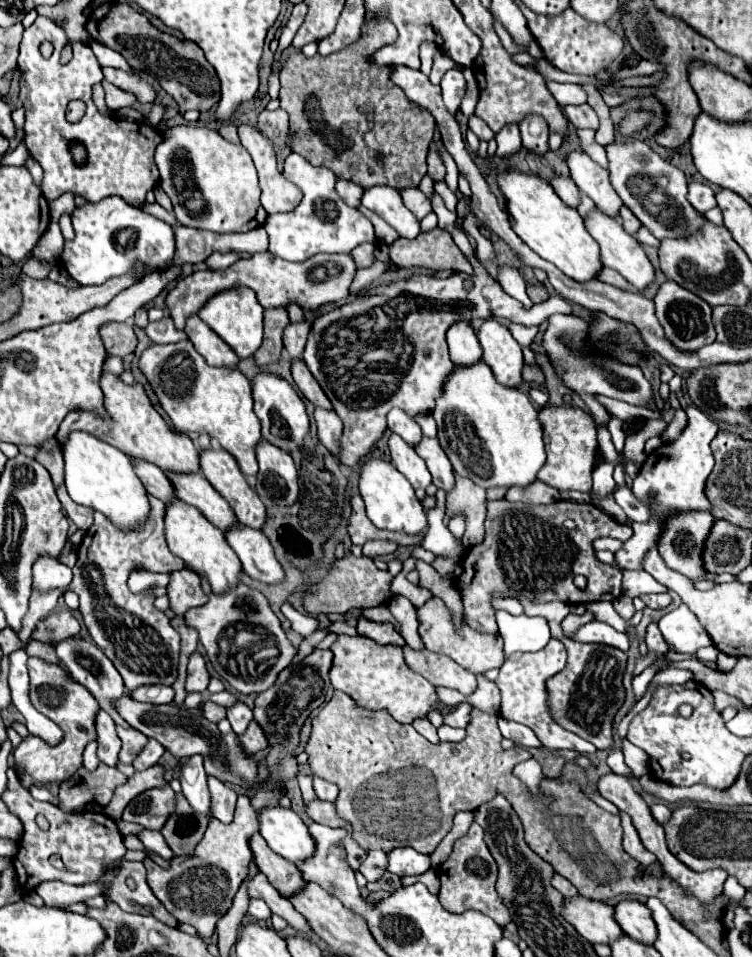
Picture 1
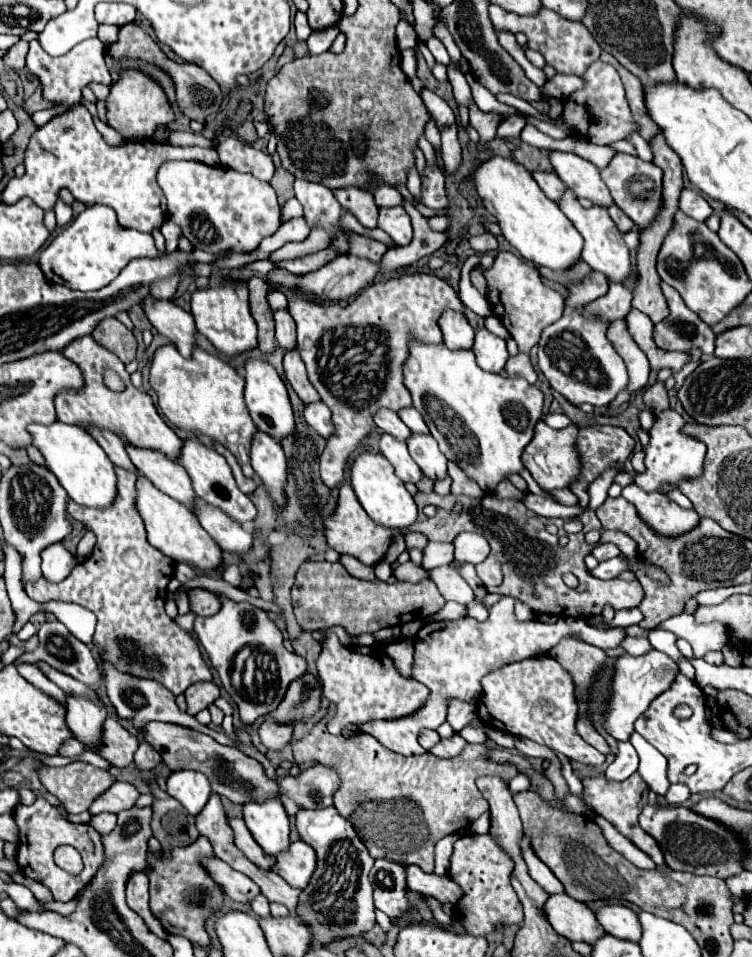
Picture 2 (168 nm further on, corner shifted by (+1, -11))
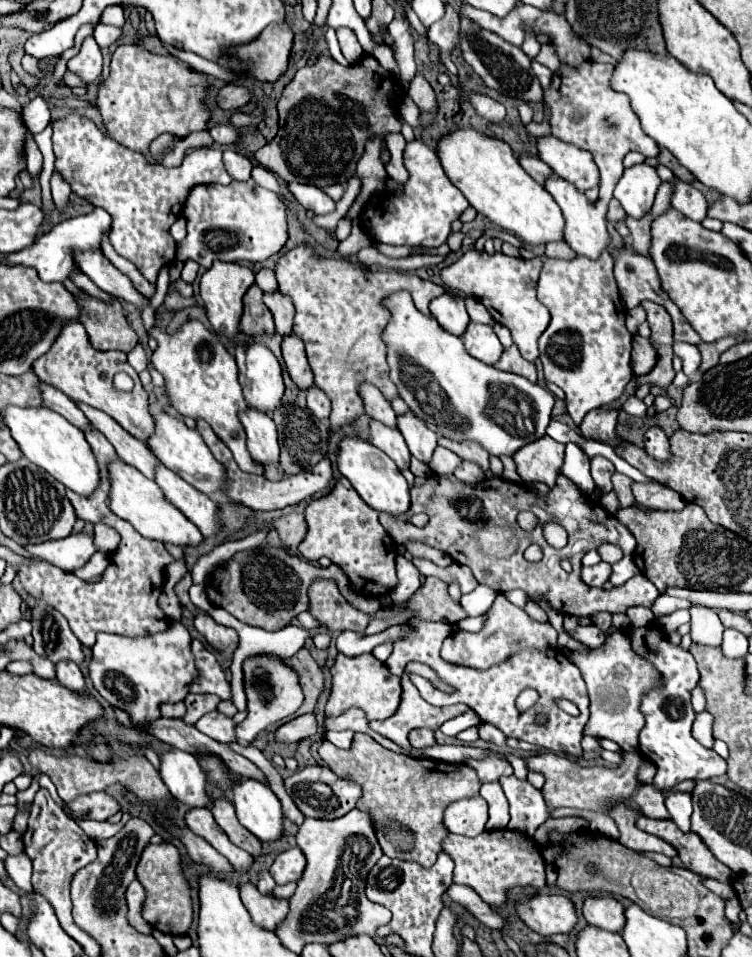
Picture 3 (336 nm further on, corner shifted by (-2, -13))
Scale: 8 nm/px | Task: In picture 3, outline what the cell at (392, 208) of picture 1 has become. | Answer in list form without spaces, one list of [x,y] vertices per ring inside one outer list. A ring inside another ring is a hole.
[[[419,138],[407,142],[403,150],[403,164],[409,172],[409,180],[403,184],[399,196],[385,194],[381,204],[367,204],[363,212],[363,228],[371,240],[391,244],[391,246],[441,246],[451,234],[451,222],[457,220],[469,206],[463,194],[445,178],[439,166],[437,154],[425,146]]]

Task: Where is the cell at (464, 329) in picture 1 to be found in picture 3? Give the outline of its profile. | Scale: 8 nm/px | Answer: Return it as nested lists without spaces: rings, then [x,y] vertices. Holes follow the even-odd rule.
[[[441,294],[431,300],[431,316],[451,334],[461,336],[467,328],[469,314],[465,310],[465,302],[461,296],[455,294]]]

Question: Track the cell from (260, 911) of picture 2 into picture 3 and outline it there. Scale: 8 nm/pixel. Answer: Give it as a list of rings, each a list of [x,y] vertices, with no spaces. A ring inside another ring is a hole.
[[[263,870],[263,872],[259,872],[257,888],[259,888],[263,894],[267,894],[267,892],[273,892],[273,888],[275,888],[275,880],[271,878],[269,870]]]

